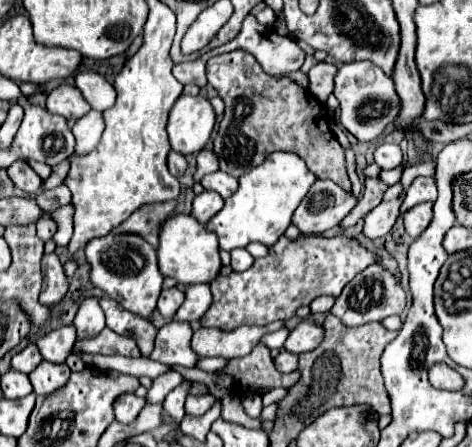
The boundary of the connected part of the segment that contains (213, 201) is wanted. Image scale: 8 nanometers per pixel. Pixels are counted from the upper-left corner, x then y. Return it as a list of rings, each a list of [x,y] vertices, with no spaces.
[[[205,190],[193,200],[193,216],[203,224],[207,224],[221,208],[223,208],[223,198],[217,192]]]

